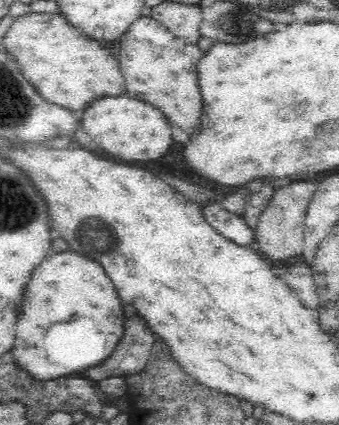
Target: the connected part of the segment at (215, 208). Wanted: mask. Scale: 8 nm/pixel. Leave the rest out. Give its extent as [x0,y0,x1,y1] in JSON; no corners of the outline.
[202,202,255,248]

